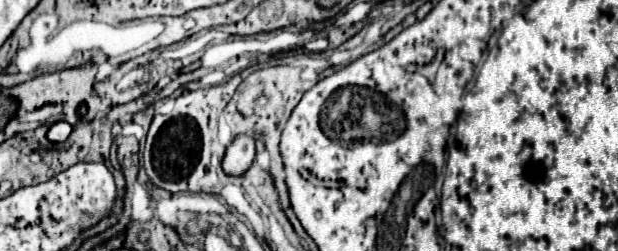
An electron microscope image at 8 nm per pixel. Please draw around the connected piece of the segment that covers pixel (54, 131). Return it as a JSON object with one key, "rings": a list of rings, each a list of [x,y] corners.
{"rings":[[[59,121],[59,123],[55,123],[55,125],[51,125],[51,127],[49,127],[47,137],[49,137],[49,141],[53,141],[53,143],[61,143],[61,141],[65,141],[65,139],[69,137],[71,129],[73,129],[73,127],[71,127],[69,123]]]}

